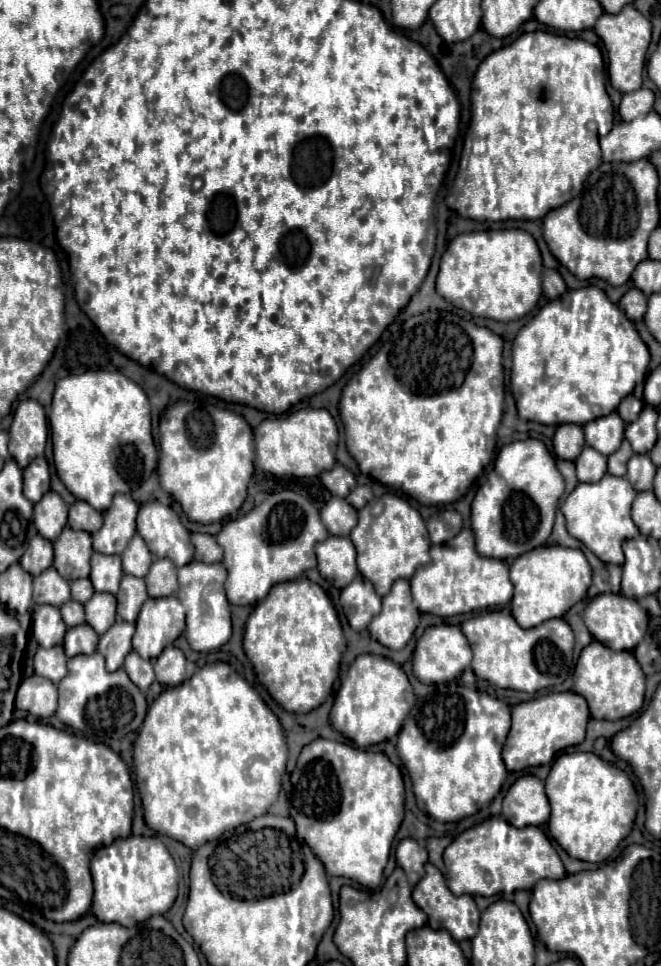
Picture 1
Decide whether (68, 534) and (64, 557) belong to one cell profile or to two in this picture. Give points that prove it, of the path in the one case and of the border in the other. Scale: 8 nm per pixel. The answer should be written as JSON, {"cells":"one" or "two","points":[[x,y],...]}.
{"cells":"one","points":[[63,546]]}

